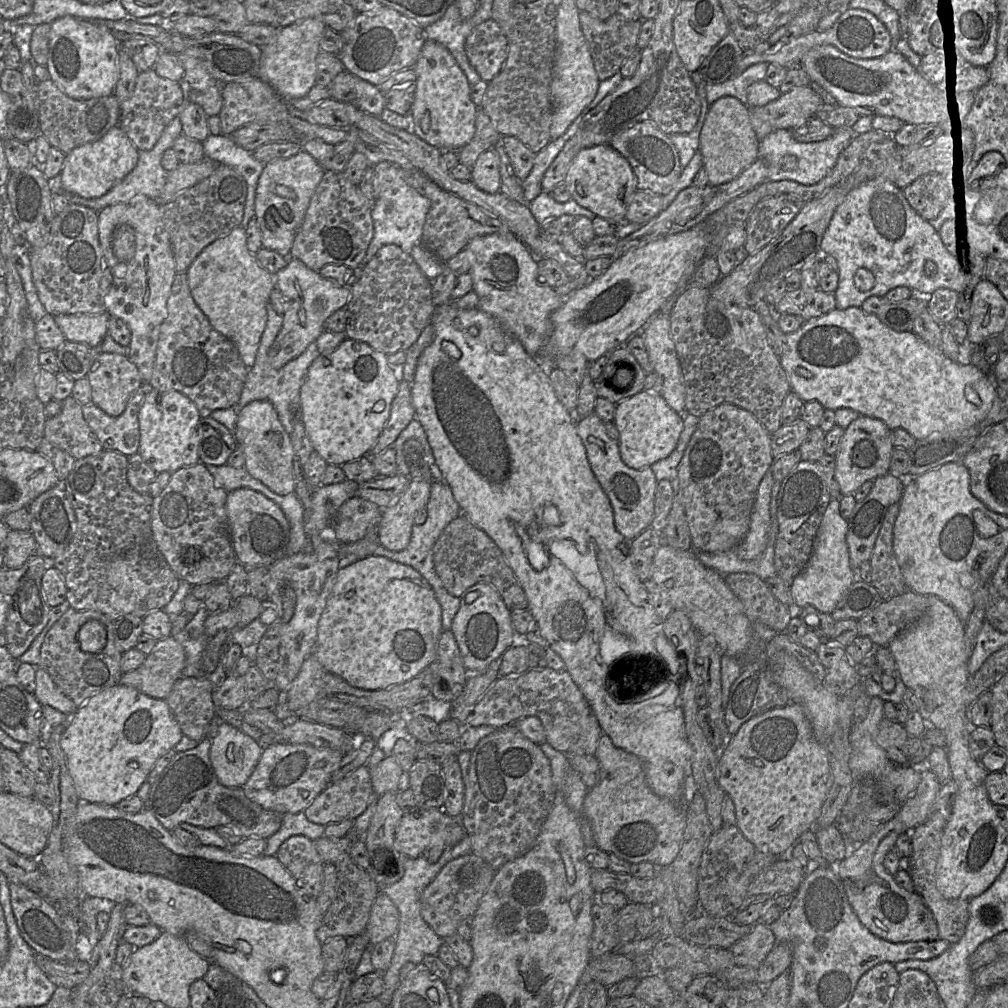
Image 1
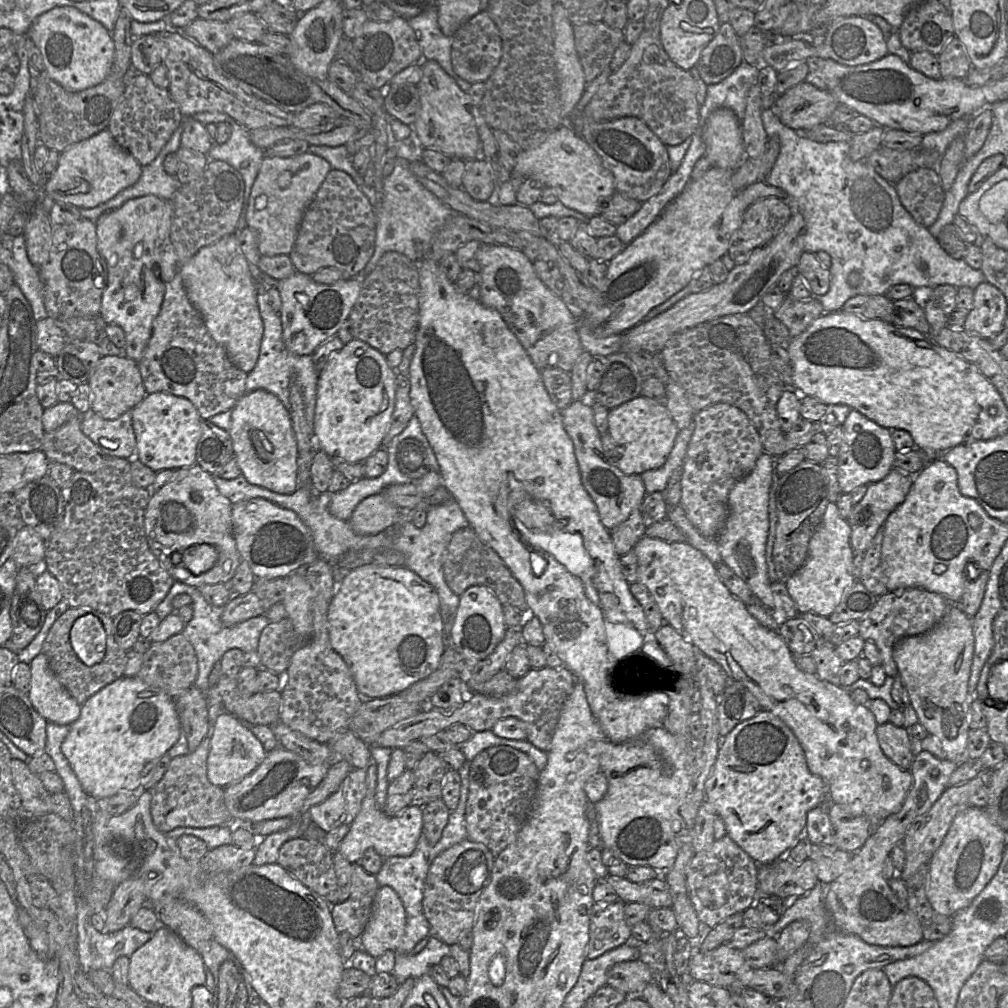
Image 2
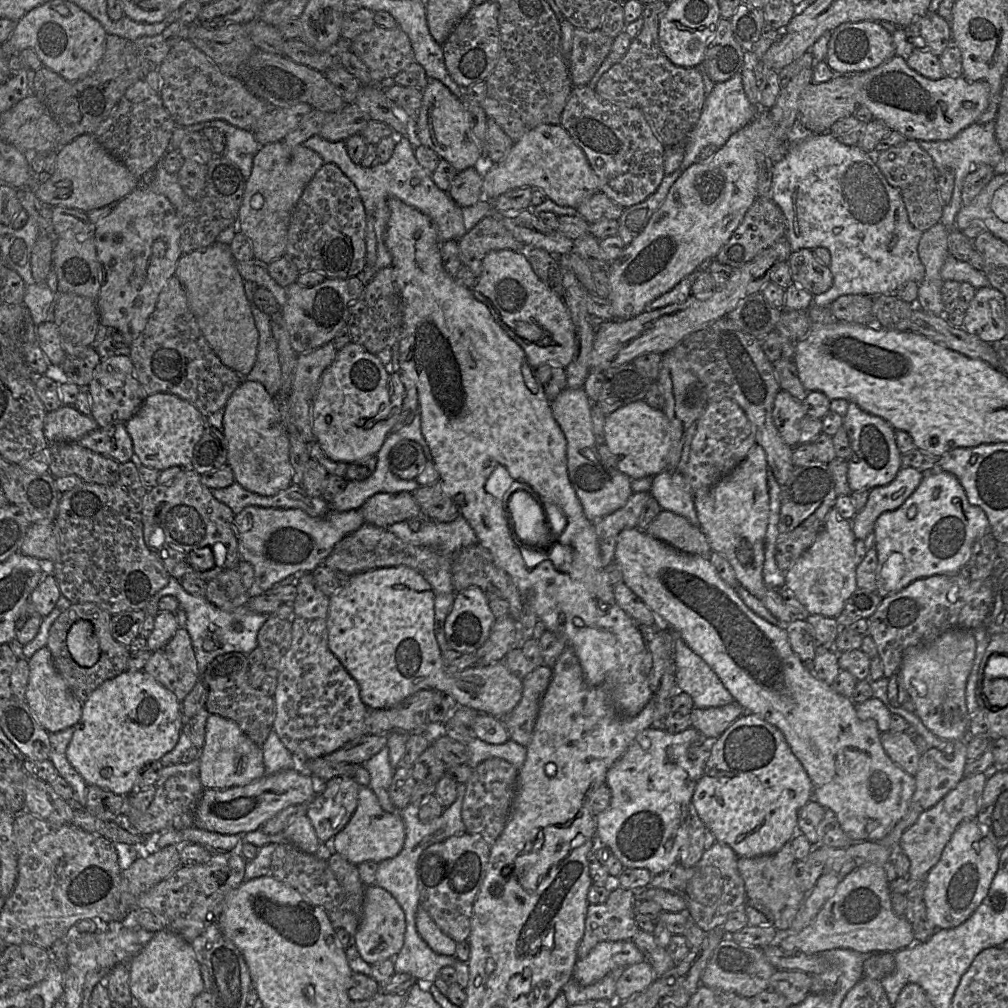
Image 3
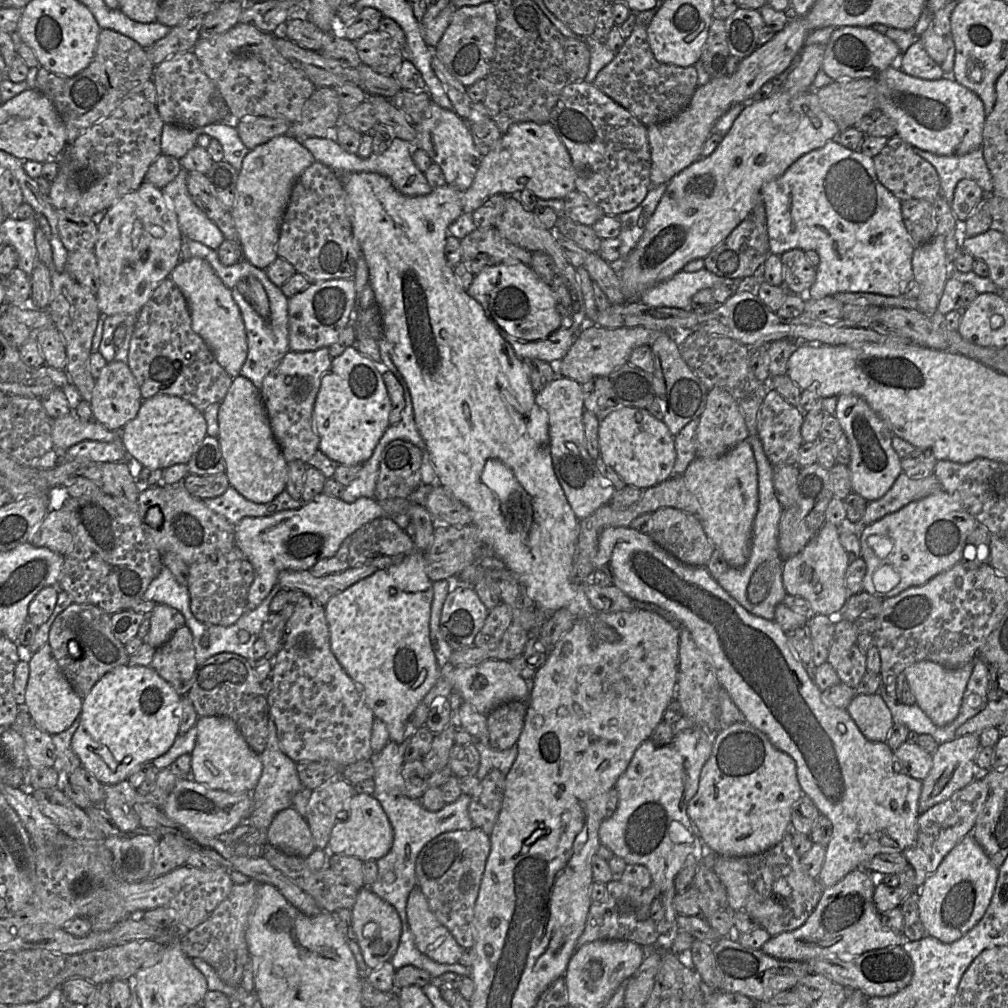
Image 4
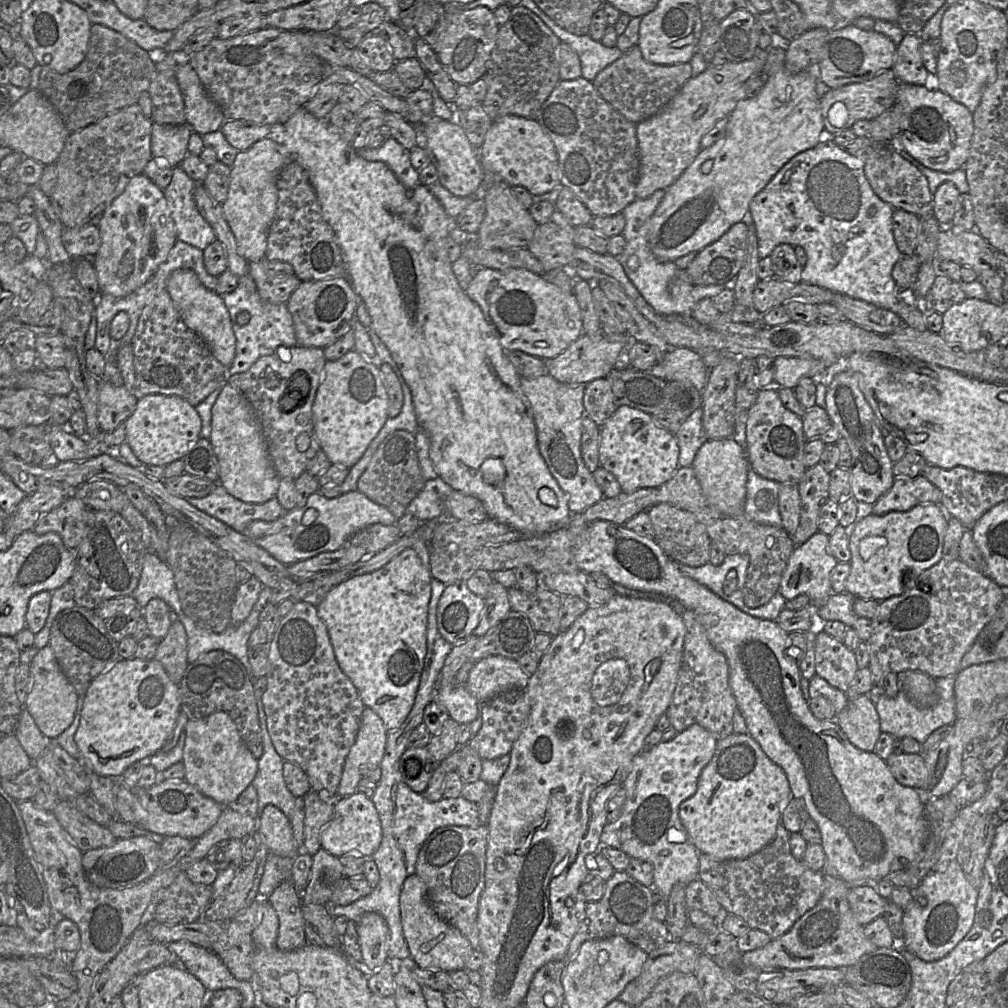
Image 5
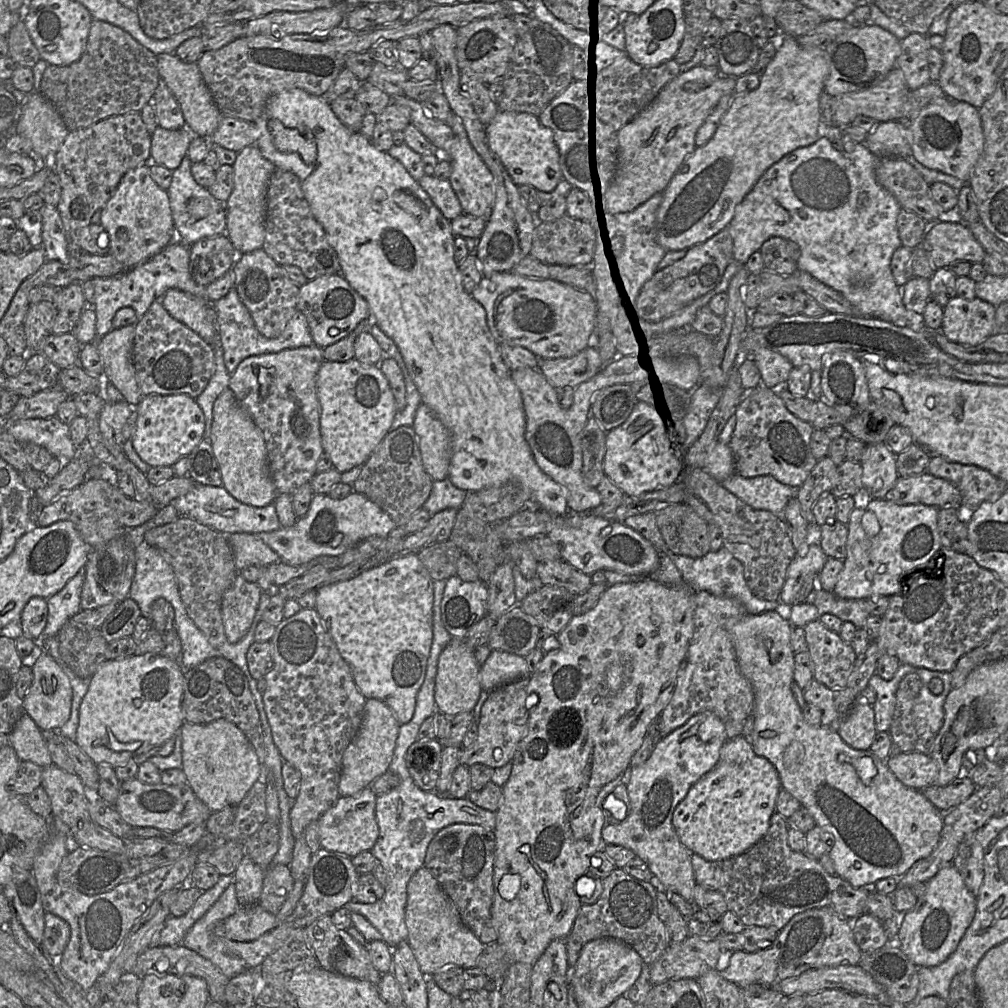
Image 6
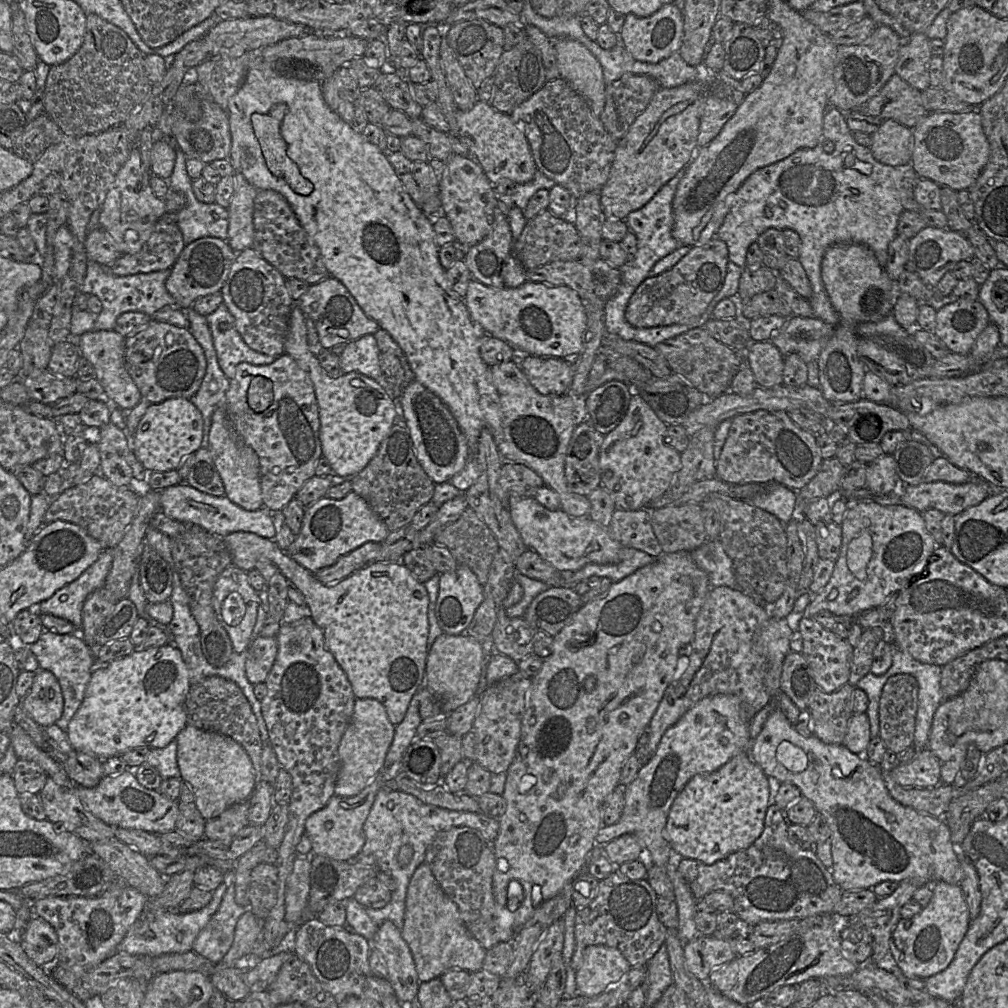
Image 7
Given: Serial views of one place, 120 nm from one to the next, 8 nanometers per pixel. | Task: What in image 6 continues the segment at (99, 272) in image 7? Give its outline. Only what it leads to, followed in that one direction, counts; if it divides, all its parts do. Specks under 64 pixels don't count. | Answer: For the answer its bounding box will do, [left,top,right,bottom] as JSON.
[91,240,208,340]

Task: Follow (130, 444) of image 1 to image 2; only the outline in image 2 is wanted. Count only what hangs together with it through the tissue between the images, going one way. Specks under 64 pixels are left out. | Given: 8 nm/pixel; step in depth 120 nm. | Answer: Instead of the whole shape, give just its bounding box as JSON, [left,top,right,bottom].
[81,410,136,459]

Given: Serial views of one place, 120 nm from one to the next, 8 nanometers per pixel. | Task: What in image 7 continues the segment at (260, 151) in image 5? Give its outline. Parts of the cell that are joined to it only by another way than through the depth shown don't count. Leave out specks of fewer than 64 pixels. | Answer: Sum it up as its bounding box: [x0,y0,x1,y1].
[227,172,258,252]

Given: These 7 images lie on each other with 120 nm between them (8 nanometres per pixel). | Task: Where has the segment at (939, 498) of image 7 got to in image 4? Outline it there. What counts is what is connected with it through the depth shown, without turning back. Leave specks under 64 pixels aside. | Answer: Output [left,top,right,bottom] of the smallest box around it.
[853,472,943,528]

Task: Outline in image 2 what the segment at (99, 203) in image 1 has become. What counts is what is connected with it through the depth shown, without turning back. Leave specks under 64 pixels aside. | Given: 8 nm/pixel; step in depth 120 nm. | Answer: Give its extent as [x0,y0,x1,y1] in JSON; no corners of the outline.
[79,124,182,222]

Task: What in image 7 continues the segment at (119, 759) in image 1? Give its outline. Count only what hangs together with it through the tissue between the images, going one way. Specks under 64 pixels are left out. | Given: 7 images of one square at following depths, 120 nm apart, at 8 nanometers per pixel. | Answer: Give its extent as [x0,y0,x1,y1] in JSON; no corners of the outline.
[66,642,190,759]

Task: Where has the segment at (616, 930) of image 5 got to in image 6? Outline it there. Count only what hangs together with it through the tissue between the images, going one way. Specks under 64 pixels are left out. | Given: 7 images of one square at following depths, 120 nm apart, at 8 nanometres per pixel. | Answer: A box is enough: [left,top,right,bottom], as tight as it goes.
[566,868,669,966]

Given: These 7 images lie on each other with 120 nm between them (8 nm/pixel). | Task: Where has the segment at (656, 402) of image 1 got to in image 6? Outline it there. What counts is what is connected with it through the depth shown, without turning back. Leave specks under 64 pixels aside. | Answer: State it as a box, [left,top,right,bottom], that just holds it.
[603,402,685,497]

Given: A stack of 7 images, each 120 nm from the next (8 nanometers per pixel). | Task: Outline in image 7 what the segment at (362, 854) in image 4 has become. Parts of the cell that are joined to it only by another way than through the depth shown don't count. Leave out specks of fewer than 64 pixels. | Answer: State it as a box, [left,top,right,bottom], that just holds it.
[305,762,406,862]

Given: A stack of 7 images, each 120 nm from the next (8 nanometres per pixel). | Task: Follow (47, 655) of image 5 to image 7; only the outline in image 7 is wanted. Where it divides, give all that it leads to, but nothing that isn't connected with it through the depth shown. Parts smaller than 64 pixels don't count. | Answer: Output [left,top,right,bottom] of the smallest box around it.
[21,670,64,727]

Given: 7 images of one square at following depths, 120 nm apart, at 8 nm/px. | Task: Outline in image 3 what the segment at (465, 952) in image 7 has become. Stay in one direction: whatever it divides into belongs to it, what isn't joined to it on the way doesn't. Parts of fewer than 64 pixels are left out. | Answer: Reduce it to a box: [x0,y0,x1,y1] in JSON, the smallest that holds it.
[415,906,457,956]

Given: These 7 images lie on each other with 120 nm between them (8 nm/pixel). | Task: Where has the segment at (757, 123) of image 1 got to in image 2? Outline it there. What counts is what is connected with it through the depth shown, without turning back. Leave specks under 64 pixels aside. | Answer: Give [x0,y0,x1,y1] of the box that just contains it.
[773,81,838,131]

